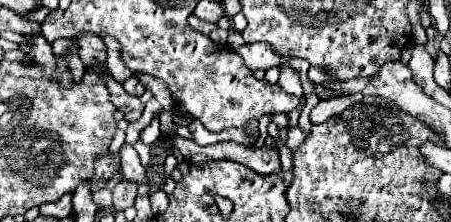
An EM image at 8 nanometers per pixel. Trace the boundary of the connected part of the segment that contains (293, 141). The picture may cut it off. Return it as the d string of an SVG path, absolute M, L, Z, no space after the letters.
M297 125L288 131L286 145L294 152L303 143L304 139L305 135L303 134L302 129Z

